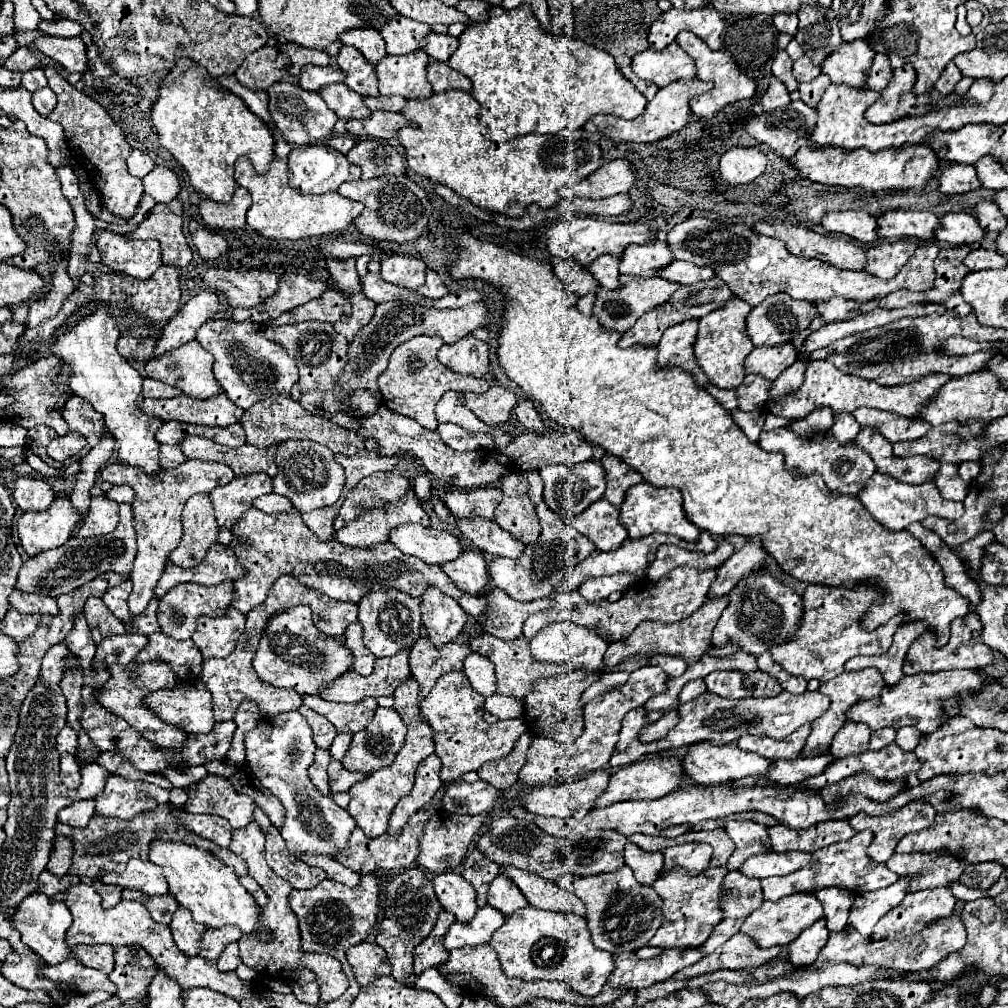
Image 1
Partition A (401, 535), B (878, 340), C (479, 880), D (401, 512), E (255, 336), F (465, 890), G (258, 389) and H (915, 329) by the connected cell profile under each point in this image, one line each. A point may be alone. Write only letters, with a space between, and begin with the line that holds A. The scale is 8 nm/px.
A
B H
C
D
E G
F

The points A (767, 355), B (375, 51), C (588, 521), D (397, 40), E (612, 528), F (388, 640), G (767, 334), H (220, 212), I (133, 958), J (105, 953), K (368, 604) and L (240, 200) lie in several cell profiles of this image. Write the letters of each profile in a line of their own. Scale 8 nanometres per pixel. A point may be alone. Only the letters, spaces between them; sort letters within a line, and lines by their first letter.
A
B
C E
D
F K
G
H L
I
J

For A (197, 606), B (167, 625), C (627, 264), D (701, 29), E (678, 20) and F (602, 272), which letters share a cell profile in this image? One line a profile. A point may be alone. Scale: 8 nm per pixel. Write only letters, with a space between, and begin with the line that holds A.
A B
C
D E
F

